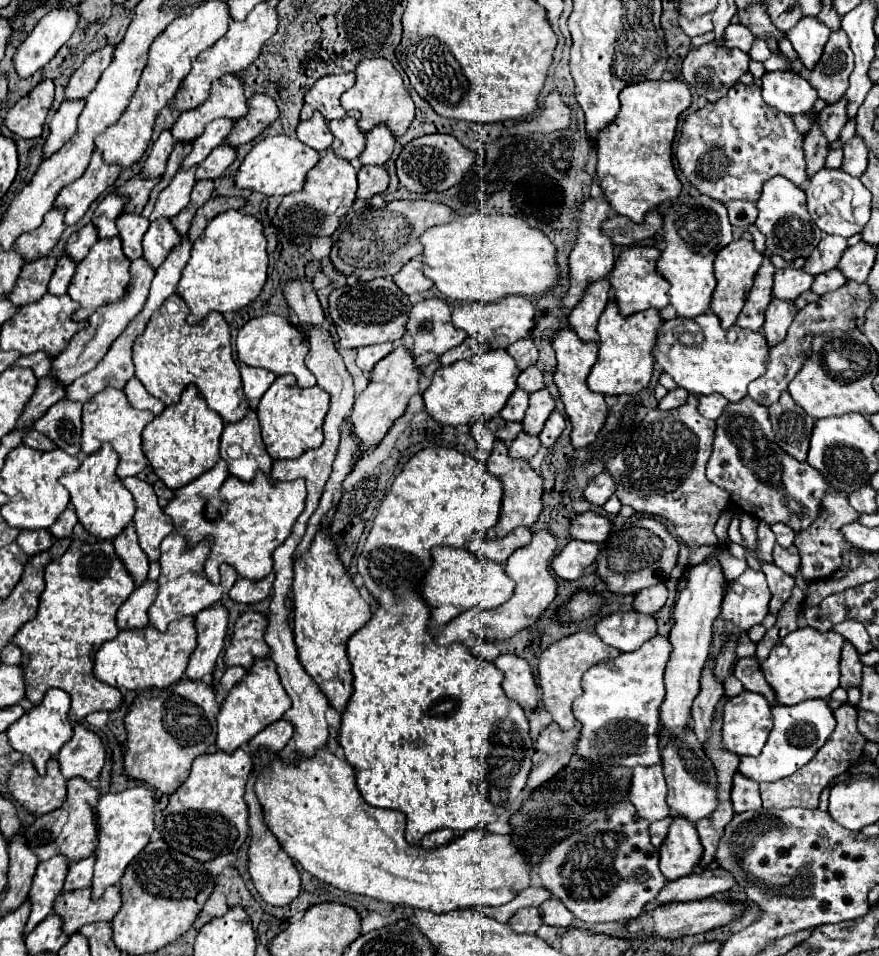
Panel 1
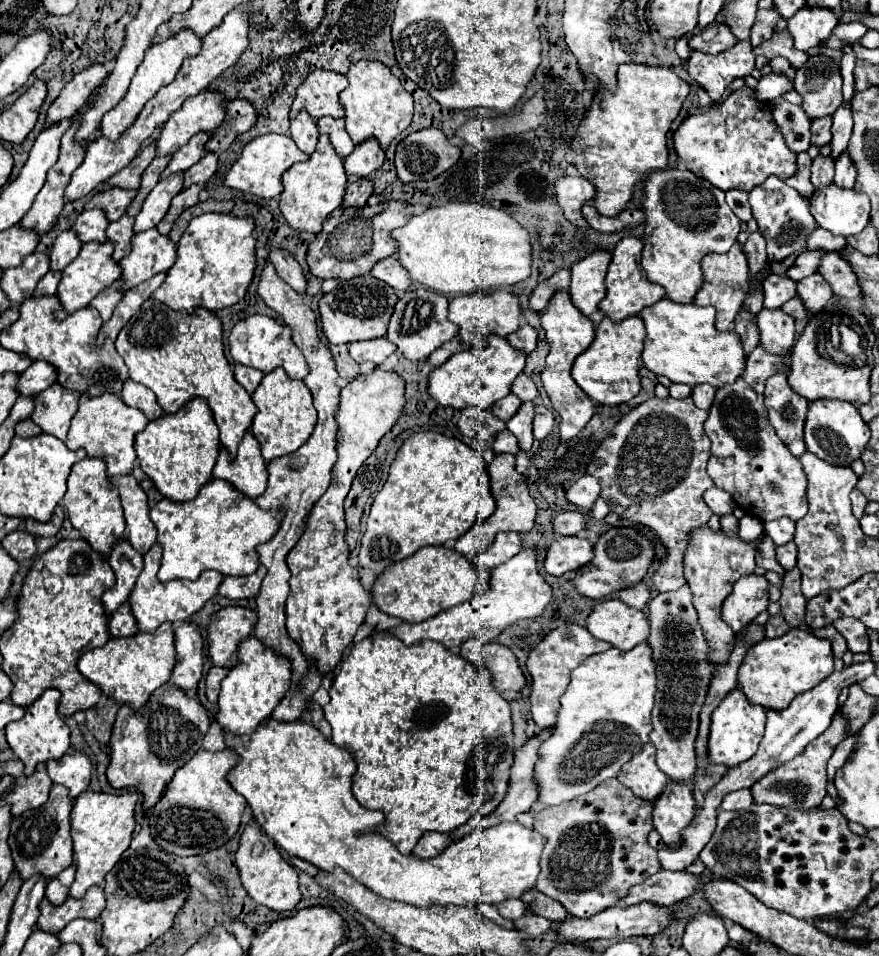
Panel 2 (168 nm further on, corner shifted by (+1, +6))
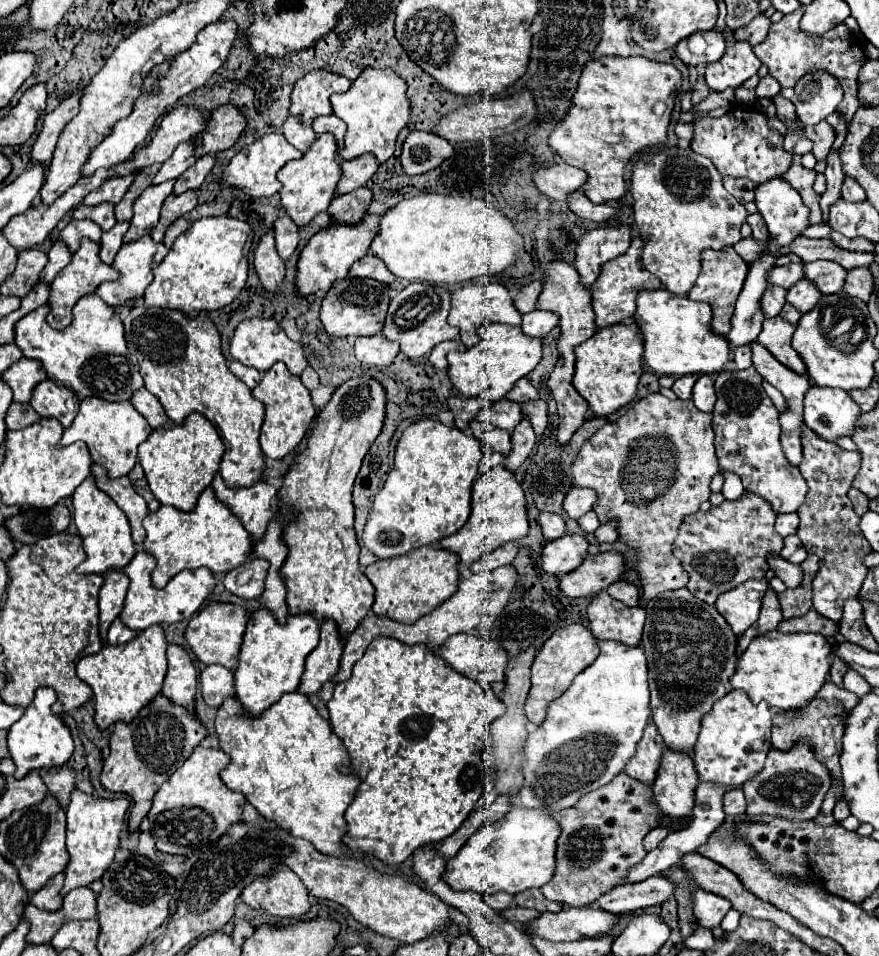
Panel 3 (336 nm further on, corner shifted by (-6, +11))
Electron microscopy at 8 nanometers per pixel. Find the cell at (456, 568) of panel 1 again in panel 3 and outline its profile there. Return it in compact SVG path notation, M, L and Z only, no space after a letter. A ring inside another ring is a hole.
M419 547L413 549L411 553L405 553L403 557L379 559L367 565L365 575L375 587L375 603L371 611L393 621L415 623L419 617L431 613L435 605L443 603L457 591L459 585L457 565L459 557L455 557L455 553L433 547Z

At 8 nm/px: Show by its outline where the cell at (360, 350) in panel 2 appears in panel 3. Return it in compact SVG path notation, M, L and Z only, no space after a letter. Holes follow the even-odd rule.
M383 335L357 337L355 341L355 357L367 365L387 367L395 361L397 353L399 353L399 345L393 341L387 341Z

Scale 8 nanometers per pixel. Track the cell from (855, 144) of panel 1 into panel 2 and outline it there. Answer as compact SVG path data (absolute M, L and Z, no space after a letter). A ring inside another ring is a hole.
M848 152L840 154L840 158L836 160L834 182L842 188L852 188L854 182L856 182L856 166L854 166L852 158L848 158Z

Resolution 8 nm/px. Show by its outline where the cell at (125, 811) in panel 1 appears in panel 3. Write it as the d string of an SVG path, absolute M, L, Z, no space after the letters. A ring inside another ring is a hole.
M81 791L71 793L71 801L65 809L67 815L67 851L69 863L65 867L65 885L61 889L61 897L77 887L87 887L91 881L101 879L103 871L113 861L119 849L119 833L125 825L125 813L129 809L129 801L125 797L117 799L95 799Z

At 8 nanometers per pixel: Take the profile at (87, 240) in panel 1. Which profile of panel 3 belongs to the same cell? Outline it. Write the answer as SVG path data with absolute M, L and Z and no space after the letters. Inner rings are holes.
M55 241L51 251L47 253L49 261L43 267L43 273L39 275L39 283L51 283L55 279L55 275L71 261L71 251L67 251L67 247L61 241Z

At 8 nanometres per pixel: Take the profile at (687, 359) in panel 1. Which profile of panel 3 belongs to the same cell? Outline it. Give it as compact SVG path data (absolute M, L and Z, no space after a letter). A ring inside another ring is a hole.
M653 289L653 291L641 291L639 297L635 299L637 303L637 311L633 313L635 325L641 331L643 337L643 361L657 373L657 375L673 375L673 377L681 377L681 375L703 375L703 373L719 373L723 371L725 363L729 363L731 359L731 349L725 337L715 335L709 329L709 321L711 321L711 307L707 303L699 303L699 301L691 301L687 297L679 297L669 293L667 289Z

